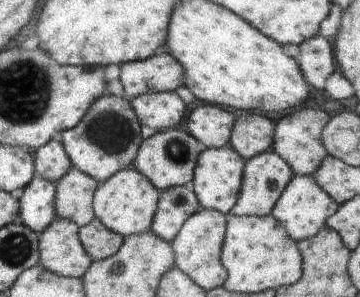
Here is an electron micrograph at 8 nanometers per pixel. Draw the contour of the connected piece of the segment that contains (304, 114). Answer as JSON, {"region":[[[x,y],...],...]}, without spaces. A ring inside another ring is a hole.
{"region":[[[302,108],[297,112],[281,116],[275,123],[275,142],[271,150],[287,162],[295,175],[312,176],[328,155],[322,142],[322,132],[329,119],[326,112],[310,108]]]}

